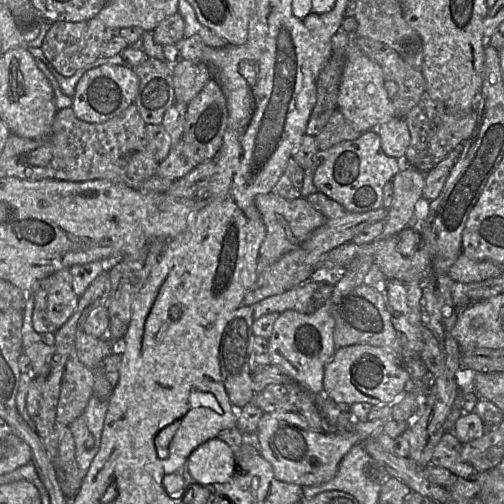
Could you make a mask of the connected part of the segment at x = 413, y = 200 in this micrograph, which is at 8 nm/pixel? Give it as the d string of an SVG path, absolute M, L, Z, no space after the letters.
M397 159L399 161L399 169L400 171L392 178L391 182L393 185L393 190L394 190L394 199L393 199L393 203L391 205L391 207L388 209L388 215L387 218L385 219L385 221L379 221L379 222L384 222L384 230L382 232L382 234L377 238L377 239L386 239L389 238L393 235L399 234L402 230L404 230L407 226L411 226L413 223L413 216L415 217L415 207L416 207L416 203L423 198L423 189L425 186L425 174L422 173L421 171L417 170L416 168L414 168L413 166L411 166L409 163L404 163L403 159Z

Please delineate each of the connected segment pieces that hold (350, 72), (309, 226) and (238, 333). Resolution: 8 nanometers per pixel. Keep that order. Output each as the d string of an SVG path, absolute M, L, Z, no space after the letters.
M340 30L332 37L332 50L335 49L345 49L346 56L339 85L337 110L343 114L353 129L364 133L398 117L384 87L385 79L380 66L361 51L354 37Z
M271 193L260 194L255 197L255 205L266 227L266 236L259 249L261 267L269 267L284 254L299 248L325 222L325 217L302 197L287 200Z
M241 305L234 312L222 334L219 349L219 363L222 383L232 405L243 408L252 400L253 390L252 373L249 368L251 345L254 339L252 325L254 322L253 307Z

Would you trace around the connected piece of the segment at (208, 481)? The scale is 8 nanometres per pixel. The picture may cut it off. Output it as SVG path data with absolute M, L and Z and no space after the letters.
M221 439L199 445L188 457L188 472L197 483L207 486L228 482L235 472L235 453Z

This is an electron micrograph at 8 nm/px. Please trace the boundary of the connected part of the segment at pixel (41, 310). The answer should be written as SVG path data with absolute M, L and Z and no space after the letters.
M69 268L56 271L42 279L35 285L34 291L28 294L33 294L35 299L32 321L34 329L40 334L54 334L72 316L79 300L79 296L77 296L72 289L72 275Z

